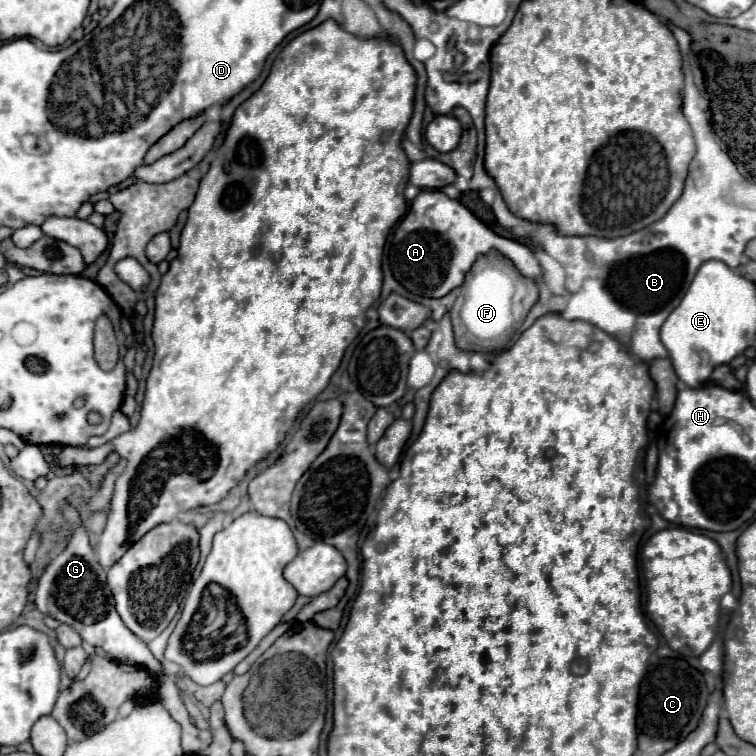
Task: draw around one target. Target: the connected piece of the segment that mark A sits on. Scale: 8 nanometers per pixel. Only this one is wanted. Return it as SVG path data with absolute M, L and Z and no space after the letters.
M421 190L413 198L407 216L395 228L391 240L391 270L409 292L441 298L463 284L465 274L471 270L479 254L489 254L493 248L509 258L525 278L535 282L541 280L543 268L527 246L497 236L459 200L451 200L441 190Z

